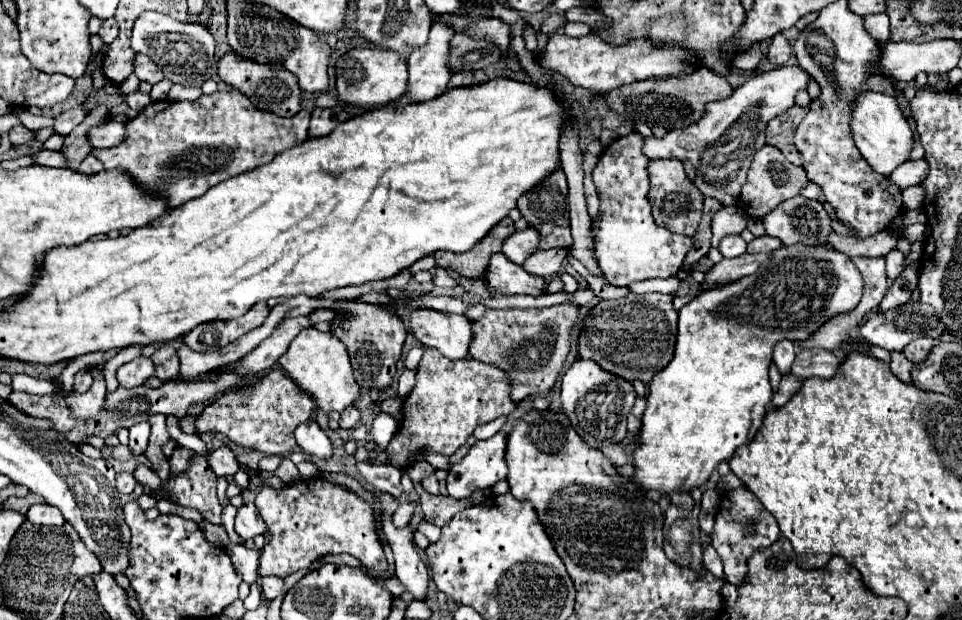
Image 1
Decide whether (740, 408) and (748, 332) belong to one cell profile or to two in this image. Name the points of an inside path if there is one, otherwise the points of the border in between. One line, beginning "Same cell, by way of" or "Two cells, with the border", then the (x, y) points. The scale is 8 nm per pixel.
Same cell, by way of (728, 403), (747, 367), (735, 348)

